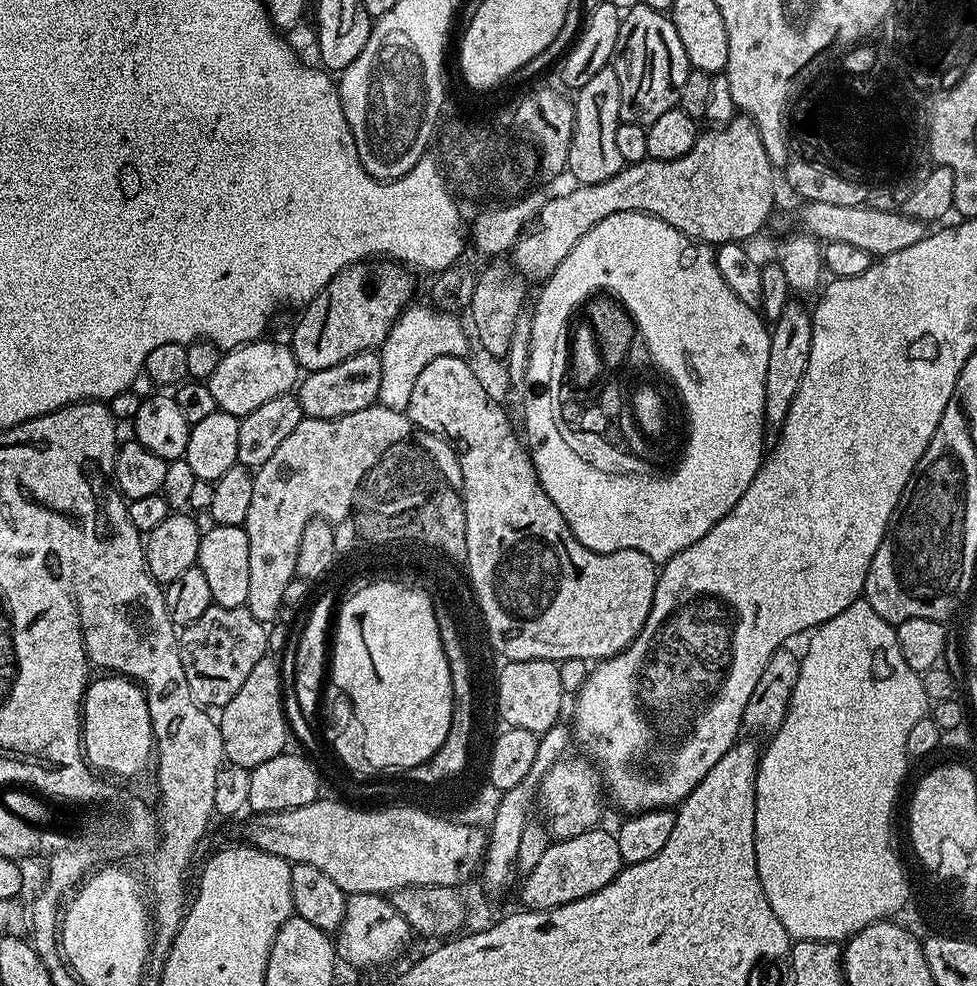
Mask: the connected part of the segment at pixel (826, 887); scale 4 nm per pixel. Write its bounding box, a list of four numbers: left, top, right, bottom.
[754,599,930,941]

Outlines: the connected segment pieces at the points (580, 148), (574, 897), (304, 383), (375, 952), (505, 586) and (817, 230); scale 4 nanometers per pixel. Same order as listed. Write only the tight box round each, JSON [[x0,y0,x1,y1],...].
[[567,67,624,185],[520,826,625,912],[299,351,382,418],[334,892,408,968],[407,356,657,661],[799,202,926,258]]

